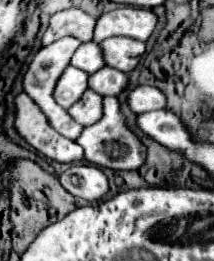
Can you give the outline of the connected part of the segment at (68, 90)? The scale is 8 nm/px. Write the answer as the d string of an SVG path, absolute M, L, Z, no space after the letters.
M68 67L68 71L64 71L64 75L60 77L54 97L62 107L72 107L72 103L76 103L76 99L80 99L80 95L84 95L84 91L88 89L88 73L86 71L78 71L76 67Z

